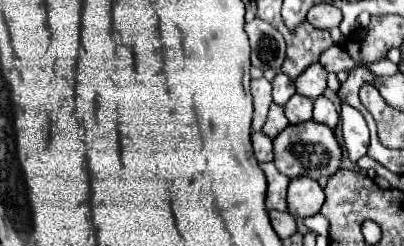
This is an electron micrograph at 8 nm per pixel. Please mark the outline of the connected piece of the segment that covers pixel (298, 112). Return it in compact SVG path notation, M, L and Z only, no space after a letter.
M293 94L283 108L285 108L285 116L289 118L291 124L301 124L301 122L311 120L313 100L309 100L309 98L301 96L301 94Z

